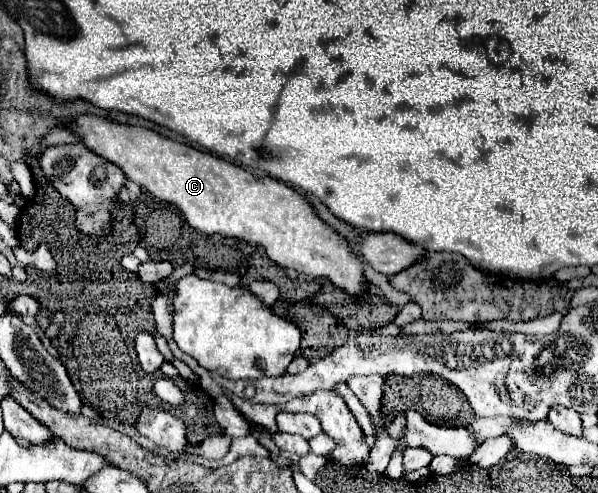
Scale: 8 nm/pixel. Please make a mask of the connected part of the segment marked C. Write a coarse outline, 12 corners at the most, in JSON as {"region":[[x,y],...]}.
{"region":[[98,116],[72,128],[194,230],[356,300],[362,260],[306,196]]}

